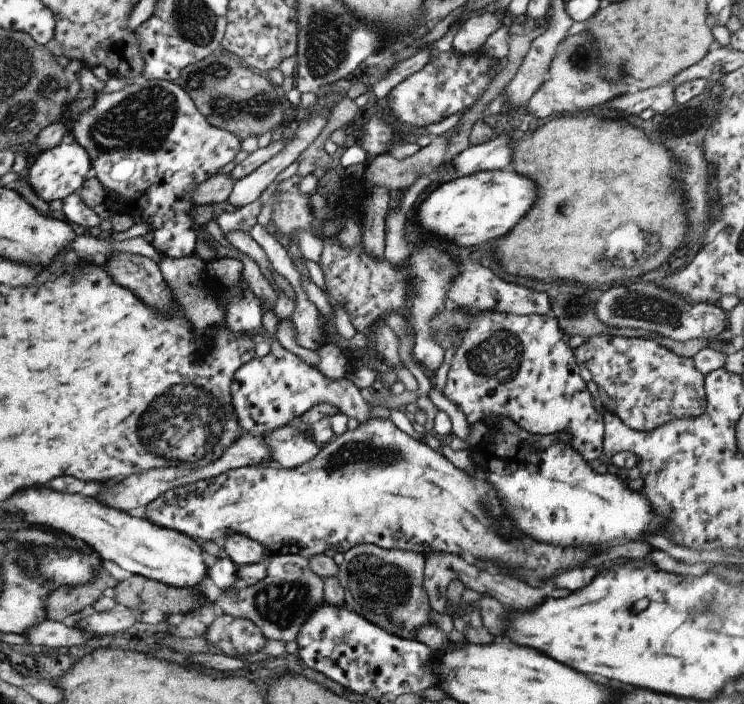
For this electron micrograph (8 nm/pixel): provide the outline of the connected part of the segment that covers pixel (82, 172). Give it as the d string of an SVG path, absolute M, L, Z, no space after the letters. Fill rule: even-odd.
M67 138L57 147L40 153L32 166L25 170L23 177L42 200L52 202L63 200L69 194L78 192L92 174L91 166L88 151L76 141Z

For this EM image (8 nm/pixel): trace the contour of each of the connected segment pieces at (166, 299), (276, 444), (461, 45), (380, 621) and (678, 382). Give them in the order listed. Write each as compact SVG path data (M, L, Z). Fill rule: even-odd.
M114 252L107 262L112 280L128 290L134 290L148 306L168 310L173 304L171 290L163 279L159 264L143 255Z
M294 421L280 427L262 438L271 448L272 460L276 460L278 464L287 469L293 469L308 462L320 450L316 446L310 430L302 425L300 421ZM292 426L300 431L305 431L304 434L300 434Z
M482 12L465 20L456 32L453 39L453 49L463 55L481 51L486 38L494 34L498 28L505 24L506 19L500 19L495 12Z
M359 544L344 553L344 561L337 574L345 597L343 604L349 611L354 611L371 623L377 624L386 632L405 639L414 639L413 632L420 624L432 624L429 612L432 610L423 587L425 556L400 549L383 549L375 544Z
M596 335L590 342L575 348L575 359L588 368L599 388L599 397L606 410L618 415L631 429L649 433L674 419L695 419L706 412L707 394L704 375L695 367L693 357L682 356L655 340L644 337Z

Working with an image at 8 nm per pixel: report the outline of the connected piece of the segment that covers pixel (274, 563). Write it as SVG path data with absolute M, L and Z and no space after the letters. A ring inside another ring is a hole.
M271 554L266 564L264 579L255 585L240 584L224 589L215 600L218 611L250 619L267 639L290 642L297 637L299 628L311 612L324 602L323 579L314 574L309 560L301 554Z

